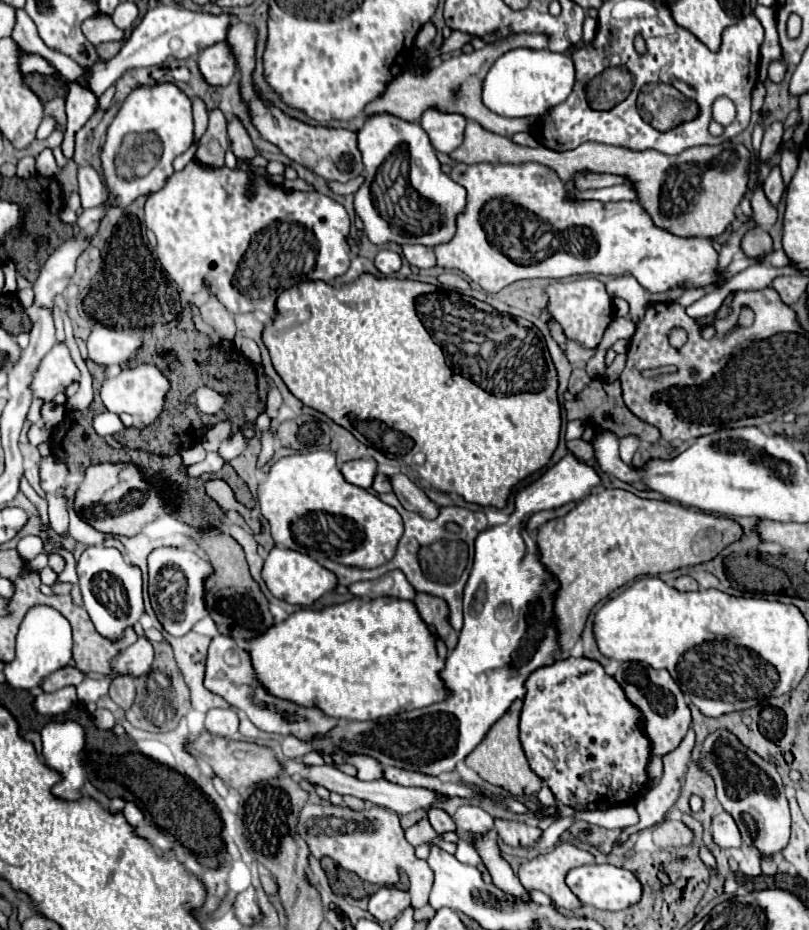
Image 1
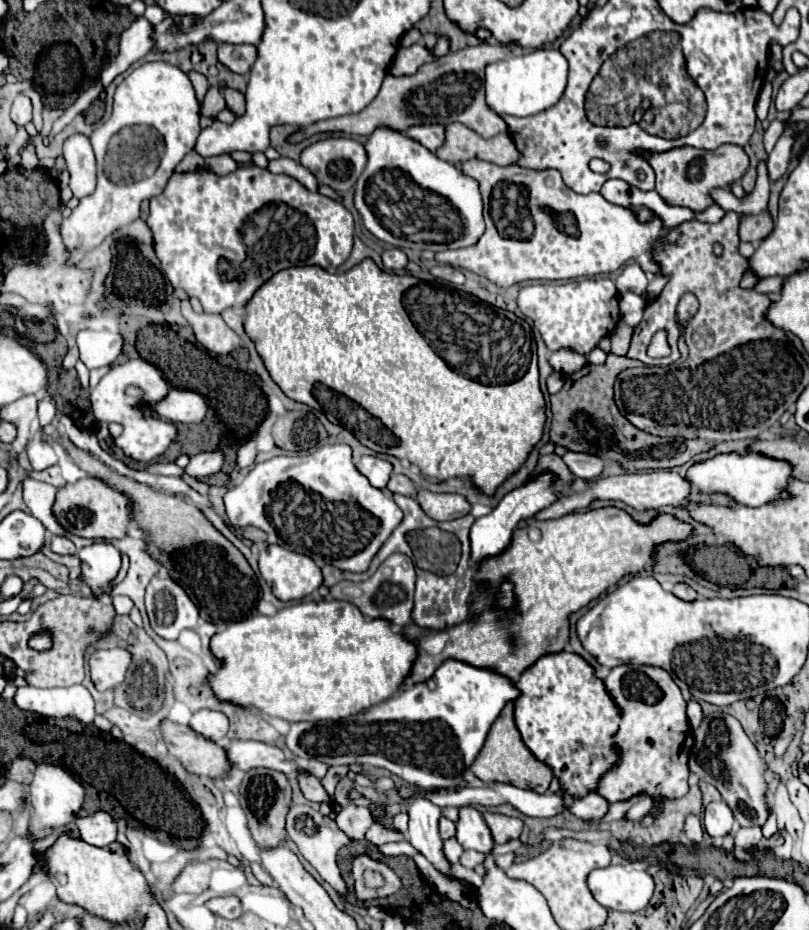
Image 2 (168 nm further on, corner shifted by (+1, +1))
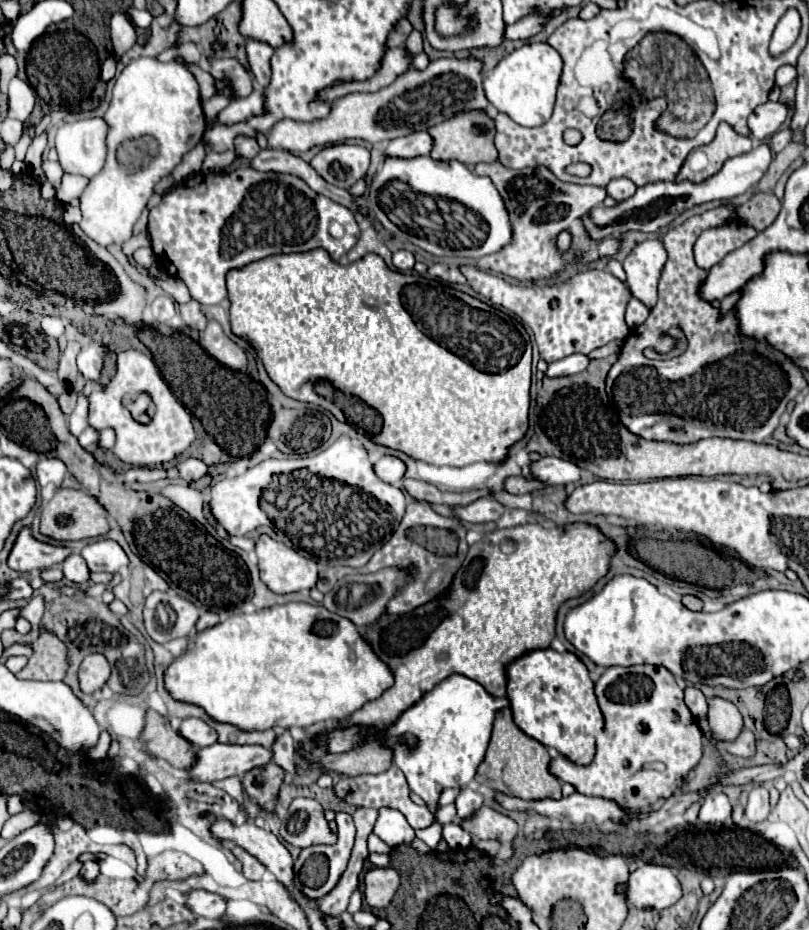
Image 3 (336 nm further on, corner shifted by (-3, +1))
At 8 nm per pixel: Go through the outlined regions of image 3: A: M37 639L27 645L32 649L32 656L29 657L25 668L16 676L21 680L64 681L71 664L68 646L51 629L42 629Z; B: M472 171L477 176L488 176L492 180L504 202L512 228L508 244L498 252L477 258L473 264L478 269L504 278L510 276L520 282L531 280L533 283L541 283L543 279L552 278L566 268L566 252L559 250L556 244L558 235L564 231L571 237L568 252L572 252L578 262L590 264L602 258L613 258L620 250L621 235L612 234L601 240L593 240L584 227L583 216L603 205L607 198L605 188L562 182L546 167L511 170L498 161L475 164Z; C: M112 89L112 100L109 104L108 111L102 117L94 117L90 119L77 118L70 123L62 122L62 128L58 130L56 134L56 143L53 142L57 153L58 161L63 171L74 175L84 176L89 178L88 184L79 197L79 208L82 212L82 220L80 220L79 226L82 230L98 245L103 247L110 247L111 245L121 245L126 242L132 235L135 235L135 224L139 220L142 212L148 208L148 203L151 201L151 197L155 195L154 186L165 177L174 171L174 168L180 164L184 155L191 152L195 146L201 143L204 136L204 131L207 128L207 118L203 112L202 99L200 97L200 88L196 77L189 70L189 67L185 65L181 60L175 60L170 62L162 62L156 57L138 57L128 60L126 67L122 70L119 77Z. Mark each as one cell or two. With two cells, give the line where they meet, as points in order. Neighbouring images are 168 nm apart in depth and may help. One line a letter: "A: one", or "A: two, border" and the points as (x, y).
A: one
B: one
C: two, border (103, 118), (106, 126), (104, 163), (89, 178)

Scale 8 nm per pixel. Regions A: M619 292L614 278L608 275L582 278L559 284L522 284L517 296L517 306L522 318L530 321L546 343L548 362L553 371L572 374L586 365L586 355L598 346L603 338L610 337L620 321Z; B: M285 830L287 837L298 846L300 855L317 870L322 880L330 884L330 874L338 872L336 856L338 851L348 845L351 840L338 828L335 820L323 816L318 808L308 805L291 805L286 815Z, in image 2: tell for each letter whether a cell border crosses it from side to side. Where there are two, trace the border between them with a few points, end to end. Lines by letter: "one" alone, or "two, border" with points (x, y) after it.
A: two, border (549, 353), (555, 349), (567, 347), (581, 353), (584, 357)
B: one

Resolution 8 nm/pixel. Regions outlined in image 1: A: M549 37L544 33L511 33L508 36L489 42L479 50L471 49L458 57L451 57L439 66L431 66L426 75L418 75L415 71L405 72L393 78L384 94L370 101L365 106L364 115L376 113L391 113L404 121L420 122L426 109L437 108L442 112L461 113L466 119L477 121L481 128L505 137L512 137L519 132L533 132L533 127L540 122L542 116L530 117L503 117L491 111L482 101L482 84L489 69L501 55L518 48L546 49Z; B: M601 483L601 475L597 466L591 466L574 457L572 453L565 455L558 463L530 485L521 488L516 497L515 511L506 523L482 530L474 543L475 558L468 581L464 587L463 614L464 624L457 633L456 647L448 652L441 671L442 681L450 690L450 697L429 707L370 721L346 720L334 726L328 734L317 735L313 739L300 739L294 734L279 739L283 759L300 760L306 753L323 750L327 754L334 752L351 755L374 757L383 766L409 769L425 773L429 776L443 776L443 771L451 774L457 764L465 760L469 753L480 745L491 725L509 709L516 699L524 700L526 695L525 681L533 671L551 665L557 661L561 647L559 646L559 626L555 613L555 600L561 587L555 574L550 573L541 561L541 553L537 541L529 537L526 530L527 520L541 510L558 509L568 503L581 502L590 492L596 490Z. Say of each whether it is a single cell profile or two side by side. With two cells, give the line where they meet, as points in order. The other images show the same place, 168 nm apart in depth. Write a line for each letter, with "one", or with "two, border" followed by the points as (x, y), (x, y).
A: one
B: one

